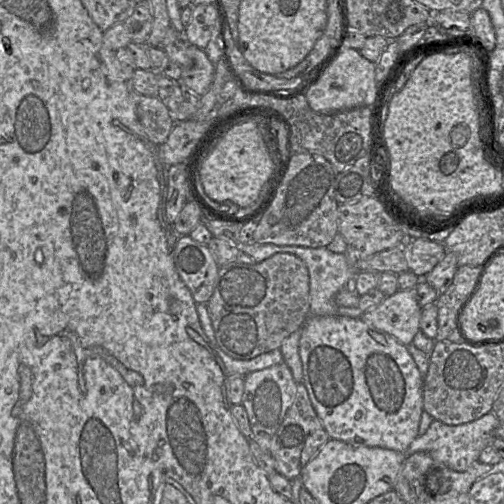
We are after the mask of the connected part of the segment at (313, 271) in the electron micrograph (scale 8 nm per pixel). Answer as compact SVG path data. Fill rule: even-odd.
M242 244L238 246L240 251L251 256L256 262L261 262L276 253L288 253L299 257L309 271L310 316L362 317L363 311L359 307L339 306L336 303L337 293L348 287L348 282L355 278L355 270L349 267L345 253L335 253L327 247L309 248L274 244Z

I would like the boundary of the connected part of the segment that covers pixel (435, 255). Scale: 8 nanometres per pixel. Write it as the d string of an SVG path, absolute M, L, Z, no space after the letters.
M417 238L406 239L405 257L409 270L418 277L424 277L445 256L447 250L442 242Z

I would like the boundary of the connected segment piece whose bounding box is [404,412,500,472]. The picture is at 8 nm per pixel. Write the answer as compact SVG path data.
M492 413L483 415L481 418L459 425L447 425L438 420L430 423L426 432L419 435L404 452L407 457L415 452L425 452L435 461L444 464L448 468L462 472L467 470L478 461L479 454L487 446L492 447L492 440L495 437L495 431L500 424L499 419Z

